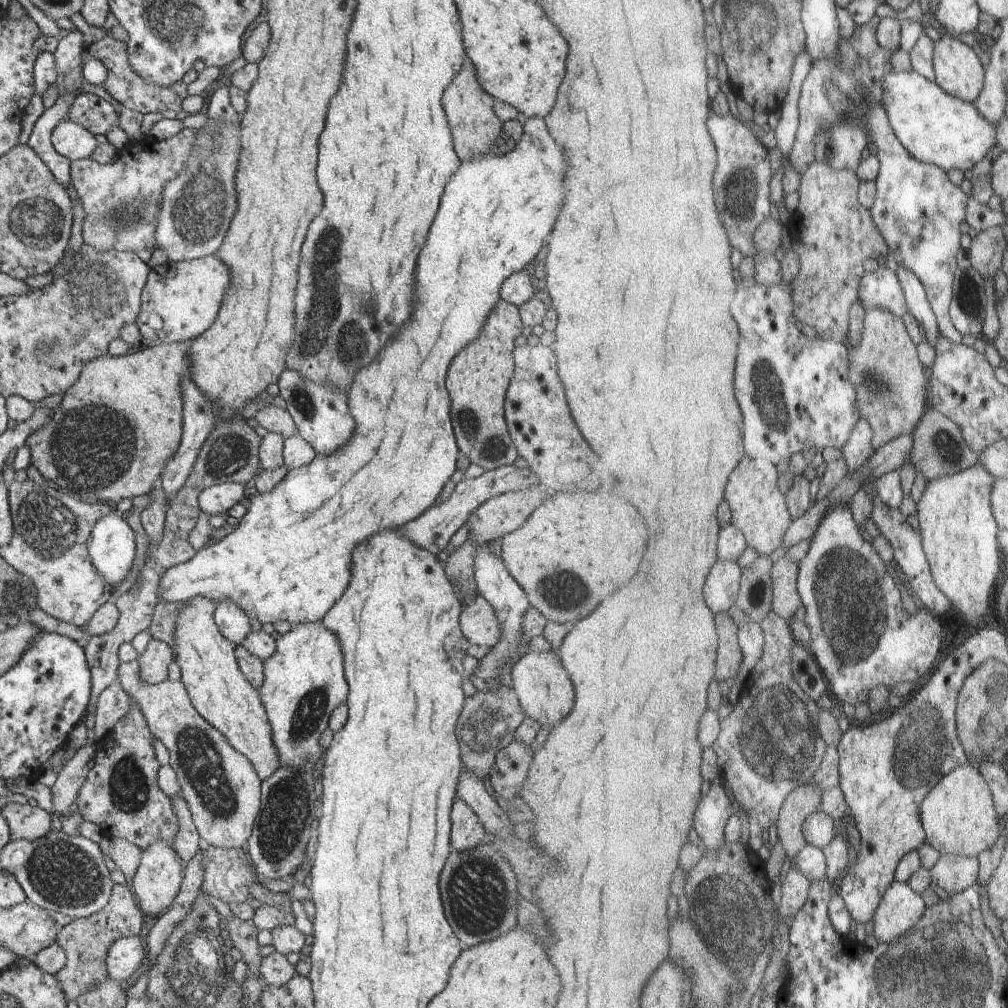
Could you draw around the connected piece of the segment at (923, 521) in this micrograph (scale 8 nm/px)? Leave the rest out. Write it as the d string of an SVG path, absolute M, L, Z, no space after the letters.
M978 464L975 467L961 472L960 474L950 475L943 479L932 481L930 488L926 491L925 497L922 499L922 502L918 504L920 529L924 535L924 544L930 562L932 563L938 586L952 599L956 611L961 616L964 616L970 624L974 624L974 626L979 627L986 626L986 624L984 624L984 620L986 620L986 616L990 614L990 606L992 606L992 600L990 600L990 598L992 598L992 595L997 594L994 586L996 586L996 582L998 582L998 578L1000 578L1000 574L1002 574L1002 552L999 545L999 536L1002 528L993 509L993 488L995 487L996 479L998 478L995 474L992 474L992 472L982 466L982 464Z

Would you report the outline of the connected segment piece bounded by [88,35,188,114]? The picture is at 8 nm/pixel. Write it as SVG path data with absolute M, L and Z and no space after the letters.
M106 35L99 41L91 41L88 46L89 56L101 60L107 68L107 77L104 81L104 90L126 106L126 108L142 112L166 112L166 110L174 110L180 112L182 103L187 97L187 84L182 80L178 80L168 86L160 83L151 83L144 80L129 63L129 54L127 51L127 42L118 40L112 35Z

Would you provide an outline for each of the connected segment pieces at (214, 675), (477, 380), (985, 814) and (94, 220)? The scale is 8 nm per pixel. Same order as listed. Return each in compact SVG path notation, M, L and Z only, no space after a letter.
M198 595L188 599L179 611L175 621L175 630L171 652L180 667L181 683L188 691L192 706L207 720L212 727L219 730L238 752L241 752L251 763L256 774L265 781L279 768L278 753L271 739L271 728L263 707L261 696L248 679L242 674L235 657L235 647L222 636L215 623L215 602L205 596Z
M501 298L474 342L454 358L446 376L458 448L485 471L512 465L519 455L506 424L505 396L514 372L514 340L522 334L523 326L519 307Z
M975 764L961 766L926 797L921 804L929 843L940 852L977 857L996 846L1003 836L1001 816L998 812L993 788L982 769Z
M183 127L178 134L166 140L156 140L149 134L140 140L130 140L118 150L116 160L107 164L97 163L91 158L71 162L71 183L85 212L84 243L92 245L97 251L109 248L135 253L144 249L153 250L157 242L163 188L185 168L197 142L197 132Z

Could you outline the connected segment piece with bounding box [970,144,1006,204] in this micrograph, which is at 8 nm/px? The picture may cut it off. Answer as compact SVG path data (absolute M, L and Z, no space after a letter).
M998 144L994 146L990 154L978 162L974 168L972 168L972 177L970 179L972 184L971 196L973 199L980 203L988 203L997 192L994 185L994 174L996 161L1006 152L1005 148Z

